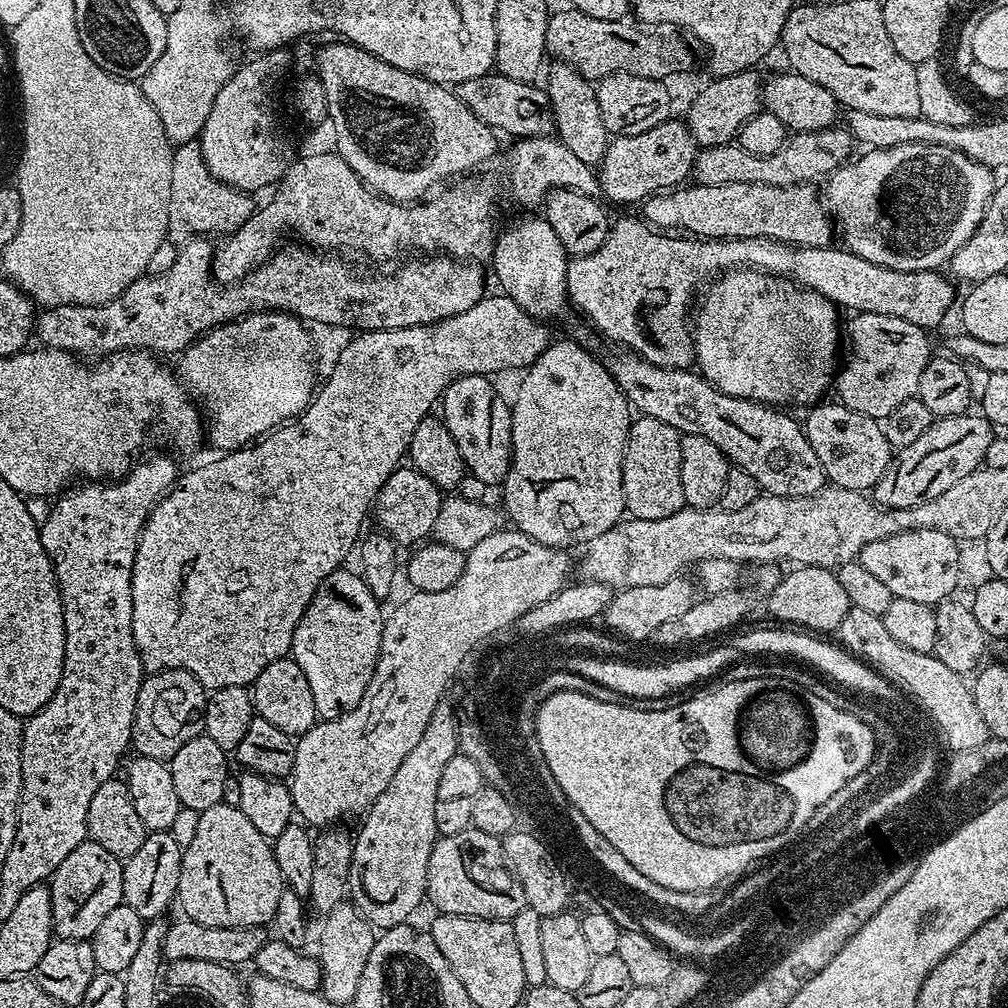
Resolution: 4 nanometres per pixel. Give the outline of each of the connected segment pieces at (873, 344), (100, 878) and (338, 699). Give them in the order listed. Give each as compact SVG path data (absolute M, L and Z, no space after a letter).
M857 312L846 324L846 340L852 343L852 357L848 365L841 367L834 377L834 392L837 392L839 403L850 410L858 410L858 414L866 414L875 420L884 421L886 414L891 414L902 402L913 399L918 390L918 382L922 382L922 370L932 361L934 349L928 341L929 333L925 329L914 326L914 322L906 322L906 318L894 318L890 314L874 314L873 312Z
M87 839L81 842L78 850L74 850L62 861L62 866L54 870L50 877L49 892L52 898L52 930L59 939L62 940L91 940L94 930L114 910L114 906L122 903L122 874L124 866L121 860L114 858L110 850L105 850L103 846L98 846L94 841Z
M344 571L331 572L314 590L292 639L291 659L306 674L320 720L337 720L362 702L384 642L386 616L380 613L381 601L368 589L363 576Z

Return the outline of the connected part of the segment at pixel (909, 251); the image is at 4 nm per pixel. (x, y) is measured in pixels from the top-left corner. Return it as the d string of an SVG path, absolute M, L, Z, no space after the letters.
M907 144L893 148L873 148L827 177L826 207L835 227L844 235L843 247L890 270L930 272L940 270L952 255L972 237L982 222L982 214L992 197L993 169L950 146Z

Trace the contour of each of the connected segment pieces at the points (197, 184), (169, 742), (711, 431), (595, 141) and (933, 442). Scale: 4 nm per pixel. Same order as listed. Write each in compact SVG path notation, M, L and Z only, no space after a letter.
M195 143L181 144L173 151L170 166L170 210L168 211L167 239L183 246L193 238L212 238L215 232L231 234L254 211L253 197L246 192L215 180L205 166Z
M167 668L165 672L145 675L138 690L138 706L134 710L131 747L137 748L135 751L146 758L171 761L172 756L178 754L182 746L186 746L186 742L190 742L195 736L204 732L204 715L208 697L209 693L200 685L198 678L194 678L194 674L190 674L184 668Z
M616 350L612 357L607 357L608 373L614 378L614 382L618 382L618 386L622 390L622 394L627 398L629 405L639 415L649 416L650 418L658 418L658 422L666 422L666 426L674 426L674 430L686 436L701 436L702 438L710 438L710 442L714 442L714 446L718 446L718 450L722 450L722 454L727 456L729 461L735 467L746 470L746 474L750 474L756 481L760 483L761 489L770 496L813 496L815 492L819 492L825 487L826 477L822 470L822 462L818 462L818 454L814 454L814 446L810 446L810 442L806 438L801 421L795 420L792 416L786 416L784 411L777 410L775 407L767 404L761 404L759 400L743 400L737 396L731 396L725 392L719 391L716 386L710 383L701 375L699 371L693 370L691 367L686 368L667 368L666 366L658 366L651 364L648 360L641 358L638 352L630 352L627 350Z
M552 62L547 65L548 110L551 112L551 123L555 135L571 150L581 162L598 166L608 149L610 133L606 130L606 122L602 122L602 110L598 110L598 98L593 81L587 80L578 70L569 64Z
M979 414L933 419L926 434L921 434L911 446L899 449L893 455L886 474L882 474L876 483L876 503L884 508L909 508L922 506L922 502L930 502L930 498L938 498L938 494L950 490L950 486L962 482L966 474L983 465L986 449L993 438L992 425Z

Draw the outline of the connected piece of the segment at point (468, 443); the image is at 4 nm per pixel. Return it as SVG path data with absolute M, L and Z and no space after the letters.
M486 376L458 377L442 397L442 419L458 446L458 454L462 454L465 469L478 482L500 486L512 465L512 409L509 401L496 393L492 382Z

